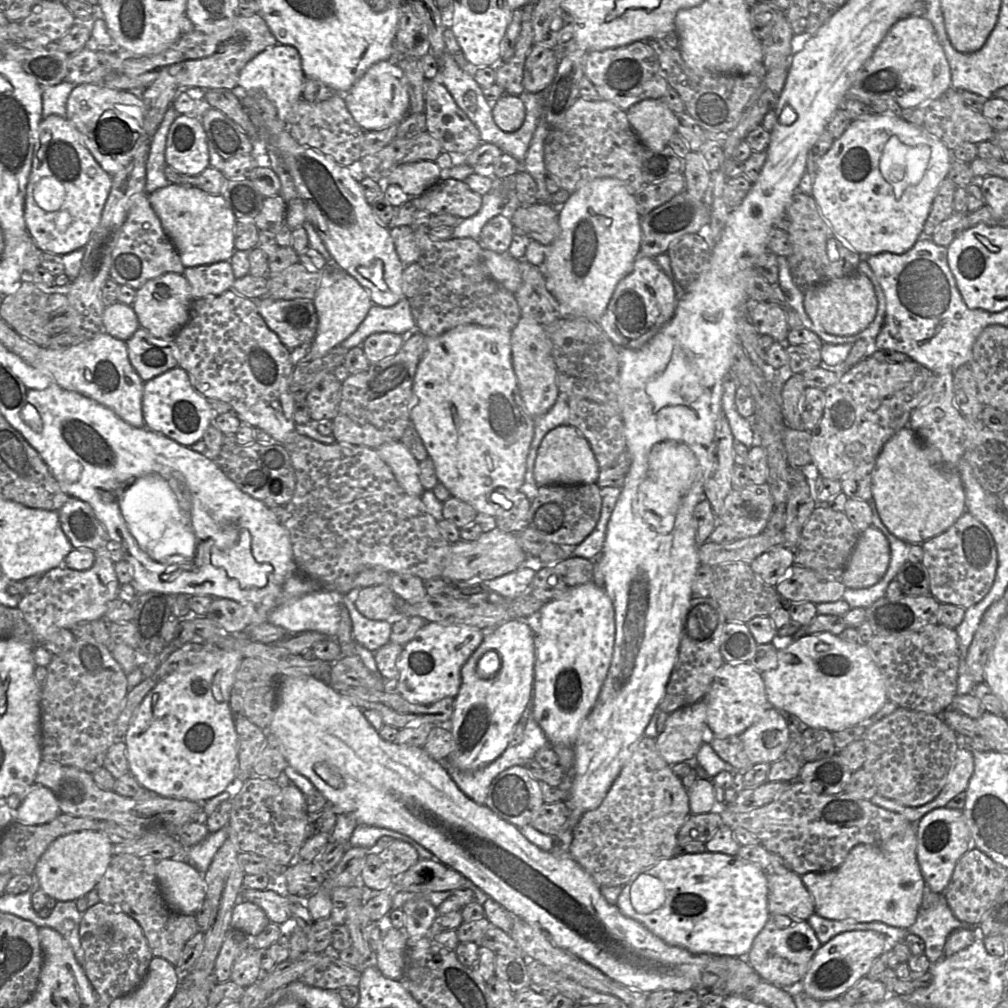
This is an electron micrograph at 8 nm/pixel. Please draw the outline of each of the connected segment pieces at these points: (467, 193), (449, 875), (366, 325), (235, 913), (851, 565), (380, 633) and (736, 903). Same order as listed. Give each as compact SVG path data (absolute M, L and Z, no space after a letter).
M445 174L422 195L412 199L417 210L426 210L432 215L450 214L462 219L475 215L482 205L481 195L473 192L465 182Z
M419 859L403 874L393 877L393 890L428 894L454 891L463 886L467 878L441 861Z
M404 297L391 307L381 307L373 304L358 328L340 345L349 350L356 346L362 346L364 340L374 333L414 333L415 329L416 325L411 313L410 299Z
M239 899L232 909L231 929L247 936L257 936L269 923L264 910L253 902Z
M872 525L859 534L857 544L842 575L849 589L869 588L882 580L889 567L890 544Z
M353 589L351 593L341 597L340 602L349 611L353 624L353 636L357 643L376 652L390 642L393 621L371 620L362 615L356 607L355 594L358 590Z
M720 852L674 855L633 874L616 905L667 944L694 954L746 957L770 916L767 871Z

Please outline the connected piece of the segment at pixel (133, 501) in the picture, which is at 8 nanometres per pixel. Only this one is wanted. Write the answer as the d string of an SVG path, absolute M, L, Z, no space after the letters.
M149 474L136 479L124 491L119 507L131 532L140 536L141 543L142 538L147 537L155 548L156 551L150 553L156 560L170 565L180 559L190 559L195 554L196 537L189 516L181 509L175 493L163 477Z

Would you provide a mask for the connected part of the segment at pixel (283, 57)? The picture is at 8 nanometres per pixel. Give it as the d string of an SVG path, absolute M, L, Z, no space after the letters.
M276 44L253 57L239 74L238 86L245 91L261 90L277 109L280 120L287 123L294 104L302 98L305 75L299 52L290 45Z

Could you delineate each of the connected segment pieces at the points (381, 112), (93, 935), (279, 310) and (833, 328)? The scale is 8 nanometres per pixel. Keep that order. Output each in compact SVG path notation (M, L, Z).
M392 60L373 64L343 96L348 111L364 131L379 131L401 122L410 109L407 81Z
M100 901L82 913L79 934L85 958L84 971L98 999L110 1004L142 984L154 956L136 920L117 907Z
M269 297L253 300L268 328L277 334L288 349L293 350L304 343L313 342L318 326L318 317L313 300L301 298L274 300Z
M855 272L854 274L851 274L842 278L830 280L830 281L815 285L813 287L810 287L806 291L804 291L804 308L809 318L813 322L813 324L816 326L822 327L827 333L831 335L838 335L838 336L851 336L865 330L873 322L877 314L878 300L877 300L877 295L876 295L874 286L870 281L870 279L861 272Z

